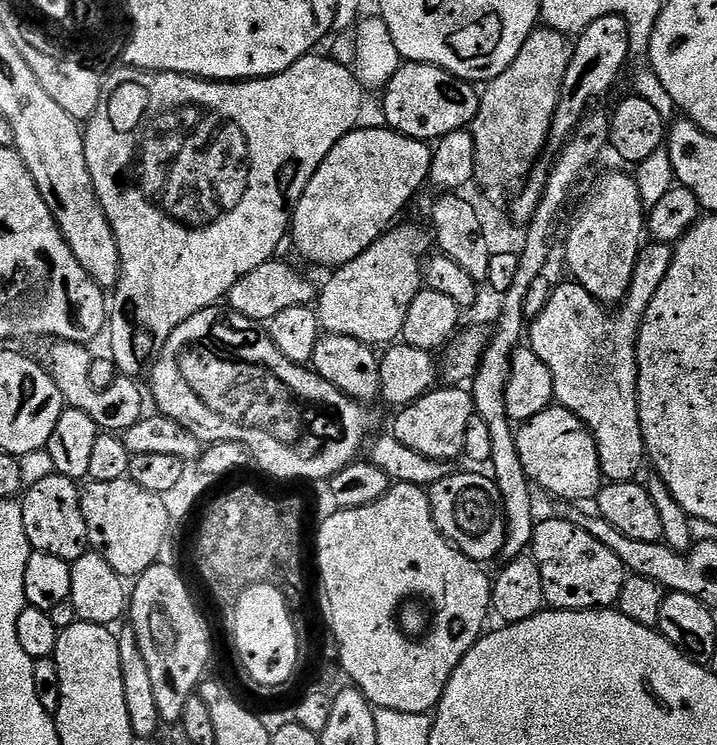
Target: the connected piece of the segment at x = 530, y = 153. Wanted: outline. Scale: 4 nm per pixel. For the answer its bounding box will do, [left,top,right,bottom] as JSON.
[470,27,573,188]

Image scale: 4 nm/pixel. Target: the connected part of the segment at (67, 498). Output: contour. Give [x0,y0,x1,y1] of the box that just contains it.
[22,474,90,564]

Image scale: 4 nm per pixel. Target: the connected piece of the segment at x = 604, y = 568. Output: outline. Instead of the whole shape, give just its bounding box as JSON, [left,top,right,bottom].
[530,519,626,609]

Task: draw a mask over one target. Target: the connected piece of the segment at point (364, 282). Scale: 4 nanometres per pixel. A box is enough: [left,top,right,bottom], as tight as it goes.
[315,224,430,346]

